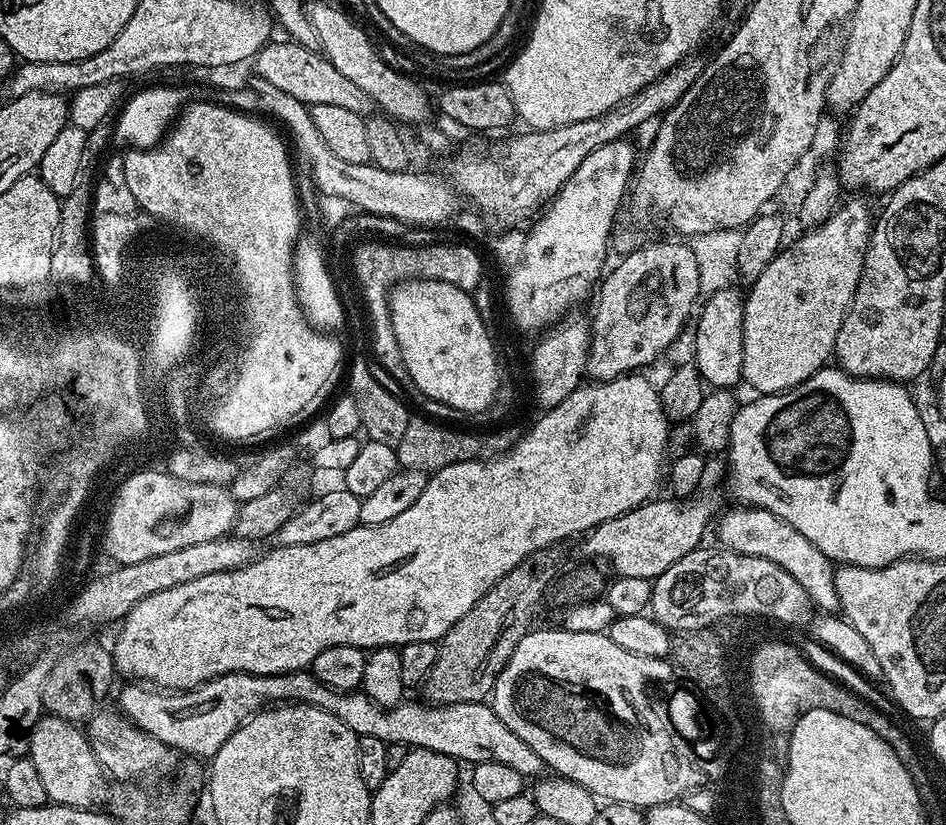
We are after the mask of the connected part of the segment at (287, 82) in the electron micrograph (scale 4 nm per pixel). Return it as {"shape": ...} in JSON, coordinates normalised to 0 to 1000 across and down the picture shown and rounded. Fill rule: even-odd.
{"shape":[[[297,46],[298,48],[294,50],[293,53],[291,51],[284,51],[279,55],[278,58],[275,59],[274,63],[271,64],[268,69],[268,87],[274,96],[280,97],[281,99],[285,99],[285,104],[294,104],[294,109],[299,109],[301,114],[308,114],[310,119],[315,119],[315,124],[319,124],[323,127],[331,126],[348,126],[349,128],[362,128],[366,133],[370,133],[373,138],[378,138],[379,141],[384,141],[386,143],[394,139],[395,127],[393,125],[393,120],[391,119],[391,114],[387,114],[387,109],[382,109],[379,104],[376,103],[375,99],[370,99],[370,95],[366,95],[359,88],[357,85],[353,85],[353,80],[348,75],[346,70],[342,69],[333,57],[325,58],[321,55],[310,52],[309,48],[304,46]]]}

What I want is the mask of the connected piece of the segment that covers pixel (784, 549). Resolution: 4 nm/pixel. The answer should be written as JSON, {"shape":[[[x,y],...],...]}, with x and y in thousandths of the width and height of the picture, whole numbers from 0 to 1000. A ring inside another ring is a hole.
{"shape":[[[774,613],[774,617],[767,621],[760,627],[761,664],[821,682],[852,715],[857,731],[864,738],[867,736],[868,743],[879,744],[887,738],[885,716],[882,715],[881,680],[871,675],[869,667],[865,667],[865,662],[860,662],[856,652],[848,652],[848,647],[844,647],[844,642],[835,638],[835,633],[827,633],[827,628],[822,628],[822,623],[814,623],[814,618]]]}

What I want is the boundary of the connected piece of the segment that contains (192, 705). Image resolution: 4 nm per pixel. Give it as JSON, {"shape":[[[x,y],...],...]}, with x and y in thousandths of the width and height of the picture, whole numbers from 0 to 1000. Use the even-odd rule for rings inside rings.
{"shape":[[[329,813],[303,815],[293,819],[274,819],[273,817],[260,817],[259,815],[244,815],[227,819],[224,824],[219,824],[208,834],[196,834],[193,839],[181,836],[170,836],[164,832],[158,832],[152,827],[135,827],[127,839],[126,862],[134,868],[144,881],[150,884],[154,890],[165,892],[167,899],[174,902],[177,907],[185,909],[187,913],[197,912],[201,916],[216,916],[222,919],[252,885],[256,878],[262,874],[263,868],[271,863],[277,863],[284,856],[294,853],[327,853],[336,856],[353,870],[357,870],[370,885],[374,885],[377,892],[390,892],[391,895],[404,895],[407,902],[430,902],[436,907],[449,907],[459,909],[463,914],[471,914],[480,919],[483,924],[489,924],[495,928],[502,928],[510,924],[531,924],[531,928],[539,928],[542,933],[548,933],[555,943],[570,942],[571,935],[576,935],[577,927],[531,870],[520,859],[519,852],[505,850],[484,851],[483,853],[456,853],[445,851],[439,853],[434,846],[419,853],[415,858],[402,858],[400,855],[385,842],[384,838],[355,839],[352,834],[345,833],[336,822],[330,818]]]}

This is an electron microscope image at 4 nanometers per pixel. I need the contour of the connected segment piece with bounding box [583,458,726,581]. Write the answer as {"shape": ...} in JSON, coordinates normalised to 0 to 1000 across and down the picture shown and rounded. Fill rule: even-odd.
{"shape":[[[761,555],[745,556],[740,590],[723,605],[690,604],[653,628],[636,633],[616,651],[617,669],[630,679],[640,679],[651,698],[683,701],[690,704],[712,681],[741,663],[748,634],[762,619],[761,592],[767,587],[767,562]],[[761,616],[761,617],[760,617]],[[758,619],[758,621],[757,621]],[[757,621],[757,622],[756,622]]]}

